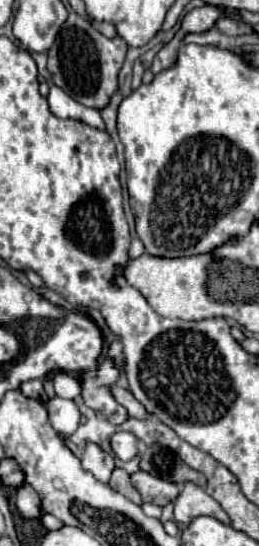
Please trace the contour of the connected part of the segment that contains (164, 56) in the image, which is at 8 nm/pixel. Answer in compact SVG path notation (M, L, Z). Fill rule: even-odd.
M171 40L171 42L167 42L167 44L157 52L157 56L155 56L155 60L153 60L153 66L151 66L153 74L157 74L157 72L169 68L171 64L175 64L179 44L181 44L181 40Z

